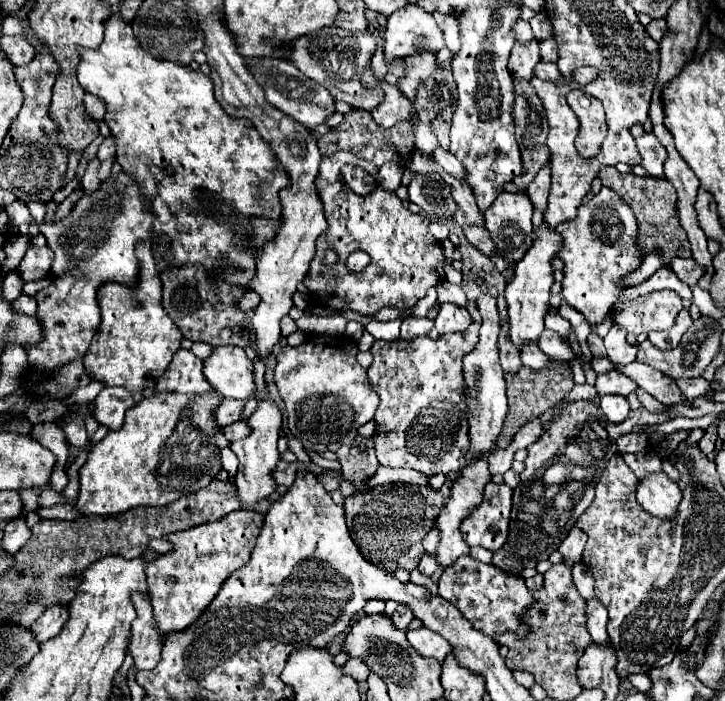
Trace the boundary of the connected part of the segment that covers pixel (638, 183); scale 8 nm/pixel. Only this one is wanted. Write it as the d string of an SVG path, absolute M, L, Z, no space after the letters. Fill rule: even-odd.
M602 166L598 178L604 186L620 192L622 200L634 210L634 216L638 220L638 242L646 254L658 250L664 258L664 264L670 264L674 256L690 258L690 244L676 216L676 190L666 178L656 180L650 176L636 176L632 172L620 174L614 166Z

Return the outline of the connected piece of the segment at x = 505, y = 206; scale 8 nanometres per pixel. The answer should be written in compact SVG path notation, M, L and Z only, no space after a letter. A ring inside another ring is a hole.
M500 192L484 212L496 248L510 260L522 260L532 246L532 212L532 202L522 192Z

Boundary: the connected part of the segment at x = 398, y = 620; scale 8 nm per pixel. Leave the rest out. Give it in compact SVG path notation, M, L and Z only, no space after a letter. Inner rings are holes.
M400 604L400 606L396 608L396 612L392 614L392 622L394 622L394 626L396 626L398 630L408 630L408 624L412 622L412 618L414 618L412 610L410 610L408 606L404 606L404 604Z

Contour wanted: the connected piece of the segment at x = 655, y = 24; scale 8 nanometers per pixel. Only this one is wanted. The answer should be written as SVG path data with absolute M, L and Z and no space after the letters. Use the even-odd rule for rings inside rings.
M660 18L660 20L652 20L652 22L646 26L646 32L650 34L650 38L654 38L656 42L660 42L660 40L668 34L666 20L664 20L664 18Z

